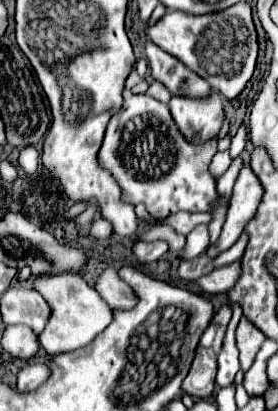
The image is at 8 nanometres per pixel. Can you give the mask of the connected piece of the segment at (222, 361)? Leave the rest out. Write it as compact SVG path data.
M231 304L231 308L233 308L233 316L229 320L229 326L227 326L217 359L218 367L215 382L219 388L233 384L233 378L241 368L239 366L239 350L235 346L235 328L237 328L239 318L243 316L243 312L241 312L241 306L237 306L237 304Z

